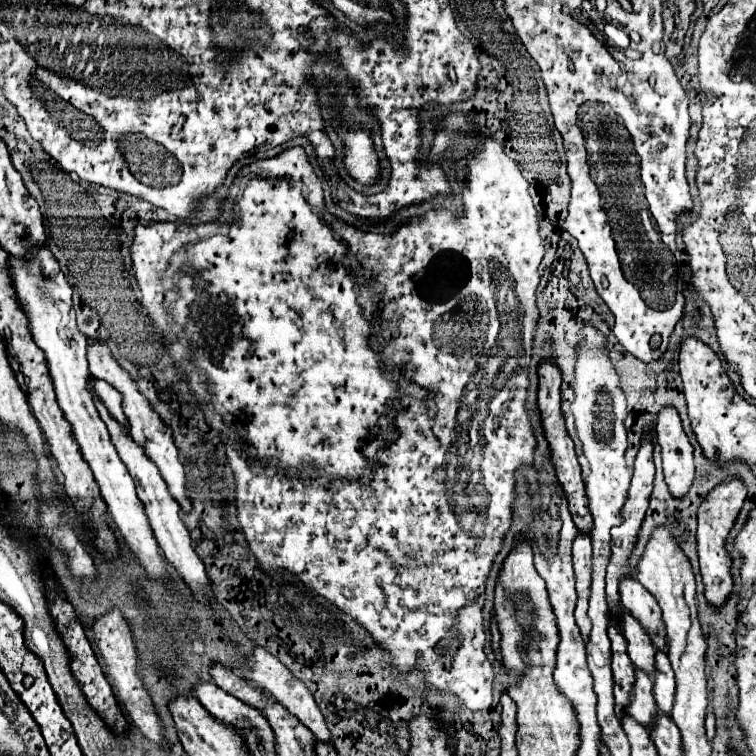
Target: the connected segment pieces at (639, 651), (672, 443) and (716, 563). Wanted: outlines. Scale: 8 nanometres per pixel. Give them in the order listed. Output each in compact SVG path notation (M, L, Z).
M622 611L622 629L624 629L624 637L628 641L628 655L634 663L634 667L640 667L652 675L656 651L652 647L652 641L648 639L648 631L644 631L644 627L640 627L636 623L636 617L632 617L632 613L628 613L628 611Z
M662 407L656 421L656 439L662 447L662 467L666 483L674 497L688 493L694 479L692 445L682 429L676 407Z
M732 475L726 479L726 483L720 483L720 487L712 489L708 493L708 499L704 499L704 503L698 507L698 531L696 531L696 539L698 539L698 557L700 557L700 573L704 577L704 585L706 585L706 599L710 605L718 607L722 605L730 591L732 591L732 575L730 575L730 557L724 549L724 541L742 509L742 503L746 499L746 485L742 481L740 475Z

